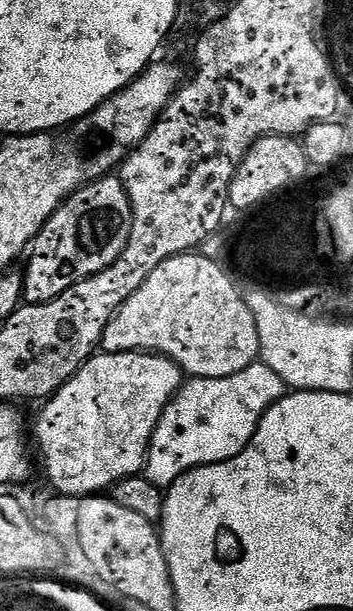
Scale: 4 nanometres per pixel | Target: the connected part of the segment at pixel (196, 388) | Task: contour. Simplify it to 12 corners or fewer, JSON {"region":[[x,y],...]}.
{"region":[[261,360],[183,381],[144,476],[168,488],[248,448],[287,393]]}

